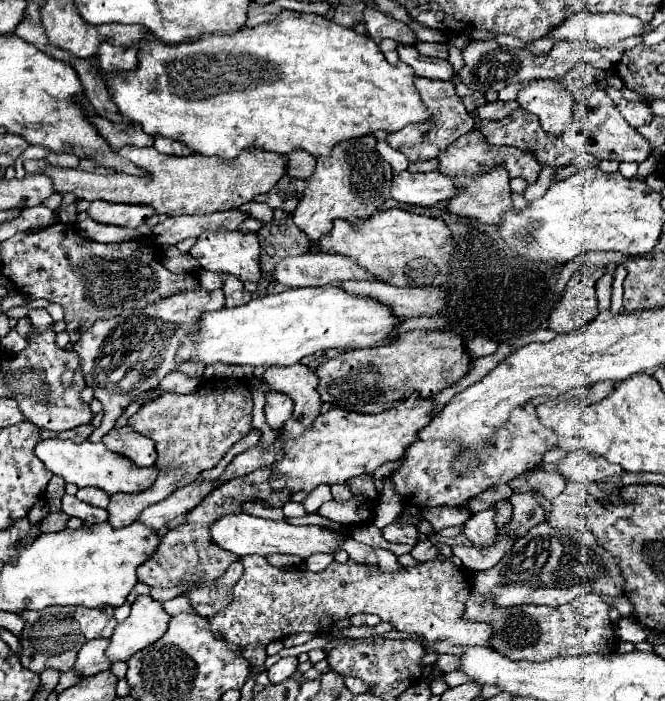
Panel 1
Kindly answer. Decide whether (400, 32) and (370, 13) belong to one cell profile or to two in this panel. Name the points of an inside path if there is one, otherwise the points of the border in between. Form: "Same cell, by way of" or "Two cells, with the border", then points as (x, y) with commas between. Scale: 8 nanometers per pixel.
Same cell, by way of (387, 21)

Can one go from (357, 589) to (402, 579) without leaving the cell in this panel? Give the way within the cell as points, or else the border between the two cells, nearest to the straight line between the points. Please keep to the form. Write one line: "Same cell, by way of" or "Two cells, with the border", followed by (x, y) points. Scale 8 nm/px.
Same cell, by way of (359, 588)

